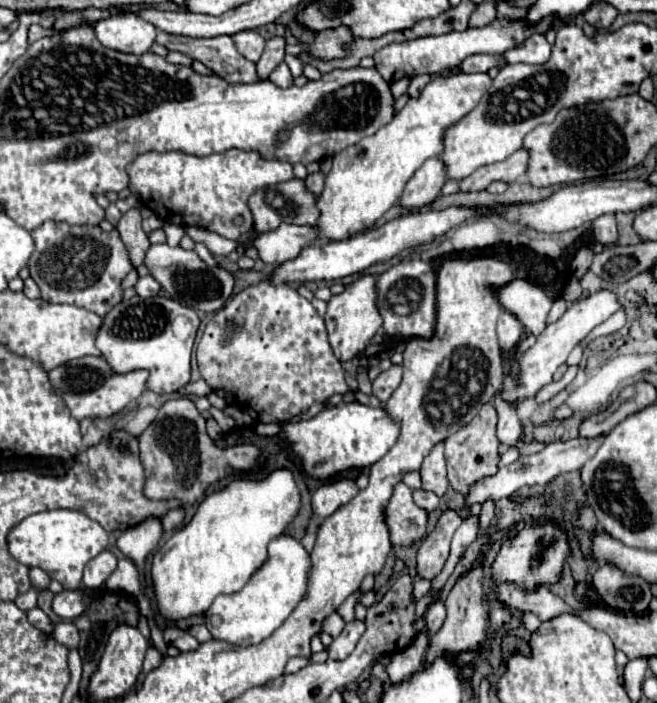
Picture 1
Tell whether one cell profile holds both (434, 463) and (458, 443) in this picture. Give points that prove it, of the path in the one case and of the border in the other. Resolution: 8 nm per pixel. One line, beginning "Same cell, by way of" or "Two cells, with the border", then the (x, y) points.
Two cells, with the border (444, 442), (444, 455), (449, 485)

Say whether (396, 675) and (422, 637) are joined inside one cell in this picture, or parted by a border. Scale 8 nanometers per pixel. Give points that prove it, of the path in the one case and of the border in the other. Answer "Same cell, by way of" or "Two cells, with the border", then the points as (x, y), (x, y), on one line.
Same cell, by way of (416, 659)

